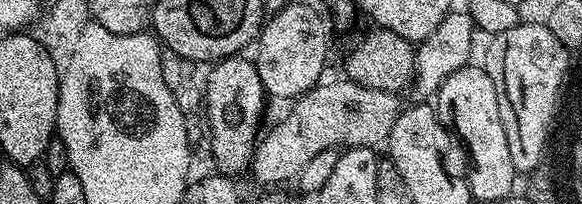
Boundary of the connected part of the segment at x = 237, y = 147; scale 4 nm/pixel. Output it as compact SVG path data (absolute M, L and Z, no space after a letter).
M244 55L225 57L223 61L215 62L208 73L208 88L203 104L208 109L207 132L212 132L212 147L210 146L211 160L216 160L216 165L221 174L233 175L249 168L252 163L252 154L256 152L256 143L260 129L260 116L264 113L266 94L262 87L262 79L258 79L258 71L251 60Z

